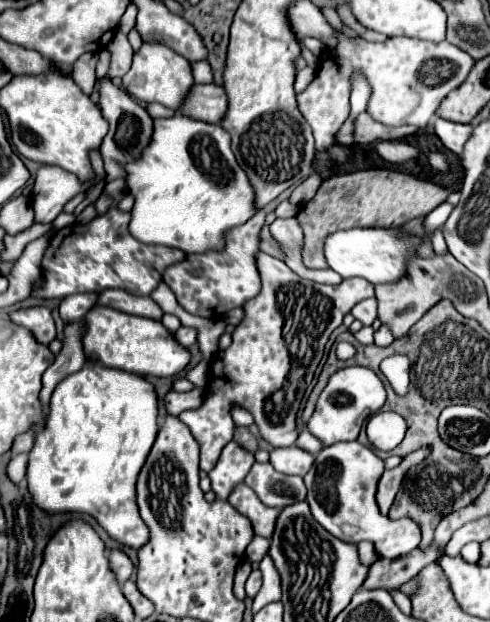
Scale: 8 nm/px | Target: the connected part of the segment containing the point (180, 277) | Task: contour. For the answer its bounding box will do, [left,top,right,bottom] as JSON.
[164,211,266,317]

